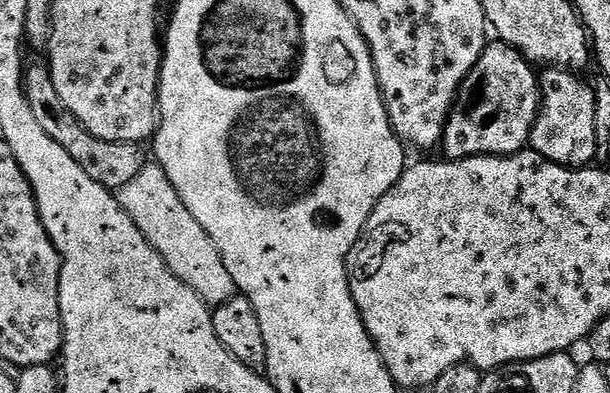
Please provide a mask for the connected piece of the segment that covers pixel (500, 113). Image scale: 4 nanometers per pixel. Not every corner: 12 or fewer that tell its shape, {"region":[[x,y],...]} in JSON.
{"region":[[487,44],[458,88],[441,152],[451,161],[527,148],[535,66]]}

